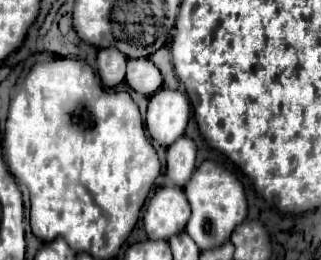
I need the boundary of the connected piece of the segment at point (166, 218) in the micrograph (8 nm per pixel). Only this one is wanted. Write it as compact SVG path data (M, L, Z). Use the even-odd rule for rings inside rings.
M159 187L145 207L143 227L149 239L169 239L185 229L189 215L189 201L181 187Z

